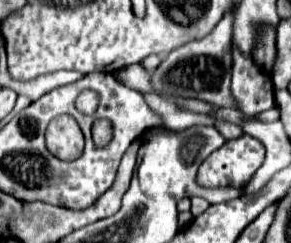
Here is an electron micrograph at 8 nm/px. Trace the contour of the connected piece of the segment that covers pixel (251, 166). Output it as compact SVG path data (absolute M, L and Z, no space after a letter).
M250 135L226 141L200 165L198 185L206 189L242 187L264 163L264 153L264 145Z

